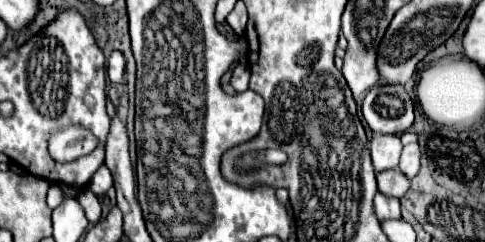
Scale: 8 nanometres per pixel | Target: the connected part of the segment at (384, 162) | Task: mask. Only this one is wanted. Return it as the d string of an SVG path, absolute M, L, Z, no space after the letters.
M374 135L370 141L370 151L372 151L372 163L376 171L386 171L386 169L396 169L402 143L398 135Z

